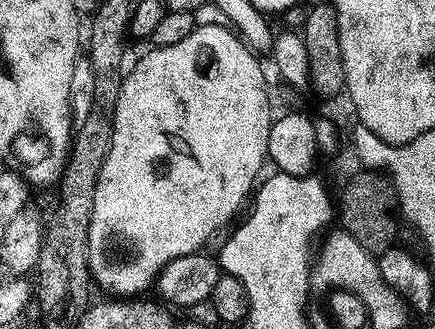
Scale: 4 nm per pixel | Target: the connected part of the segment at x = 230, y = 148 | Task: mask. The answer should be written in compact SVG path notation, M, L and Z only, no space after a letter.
M221 22L213 23L212 25L204 25L203 27L195 27L192 33L188 33L188 37L184 37L184 41L176 41L176 45L164 45L163 47L151 46L150 52L135 65L134 68L125 72L122 80L122 88L119 93L119 100L116 101L116 107L114 111L114 122L111 129L111 143L109 149L107 149L107 156L103 159L102 168L98 173L98 180L95 183L95 193L92 197L92 209L91 219L88 225L87 231L87 269L90 272L91 280L96 284L99 283L104 290L107 291L107 296L110 297L138 297L141 291L146 291L155 286L156 280L160 275L161 271L164 270L165 266L169 262L173 261L174 258L184 257L185 254L192 254L194 252L201 252L206 246L205 243L237 213L238 210L243 210L244 204L251 198L252 192L255 190L256 184L258 183L257 174L260 170L262 162L268 159L266 150L268 149L268 133L270 132L270 125L272 122L272 114L270 115L270 95L266 92L266 75L262 72L262 67L258 64L260 61L259 56L253 53L250 48L247 47L246 43L229 26L223 25Z

